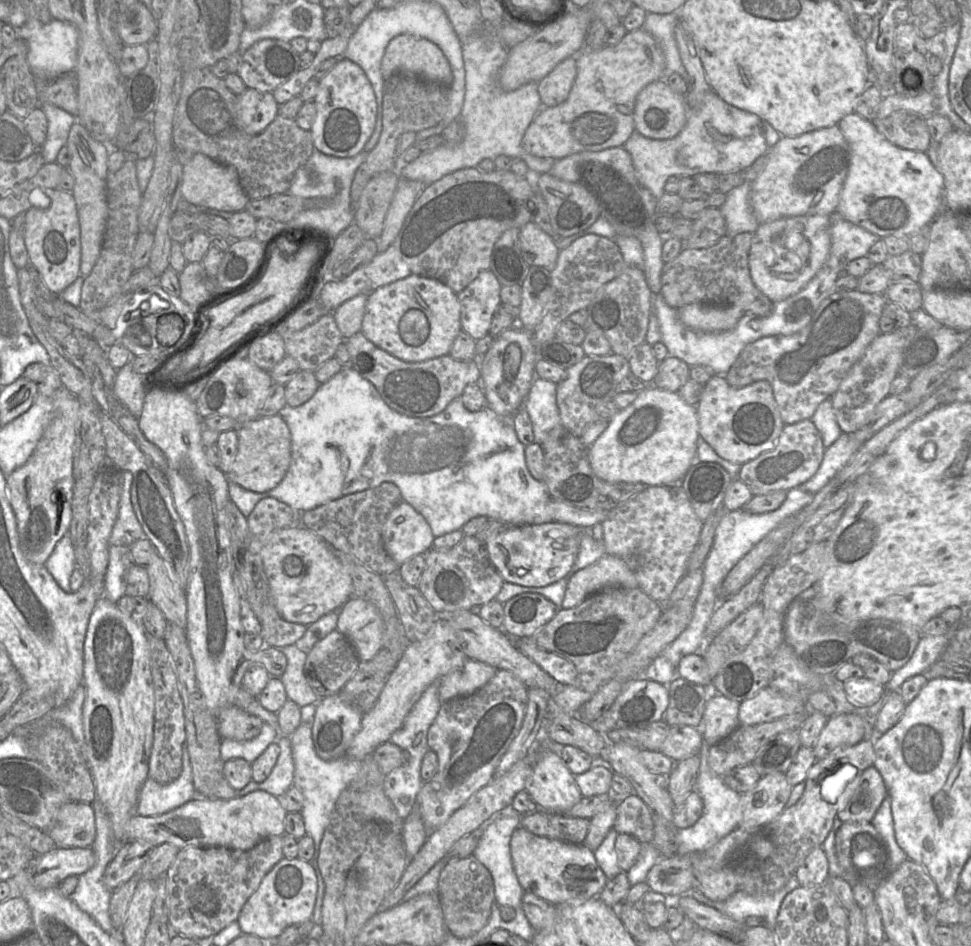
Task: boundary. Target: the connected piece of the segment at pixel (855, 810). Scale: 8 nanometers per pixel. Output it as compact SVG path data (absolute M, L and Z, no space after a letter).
M871 766L862 772L858 788L837 818L843 823L871 822L887 795L881 774Z

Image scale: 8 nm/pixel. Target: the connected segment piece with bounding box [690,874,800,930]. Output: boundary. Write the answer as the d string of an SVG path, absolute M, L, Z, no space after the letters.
M794 874L783 888L769 895L754 896L745 891L737 891L727 900L716 902L708 897L701 899L697 895L699 890L693 890L690 894L702 904L719 912L720 910L725 911L726 914L724 915L729 915L728 917L733 920L744 922L750 916L758 916L763 919L764 926L774 930L783 900L799 886L799 881Z

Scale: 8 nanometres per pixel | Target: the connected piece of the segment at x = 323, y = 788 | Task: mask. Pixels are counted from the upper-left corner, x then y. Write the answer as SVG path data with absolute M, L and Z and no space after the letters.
M301 722L298 728L289 736L289 739L295 766L294 785L304 796L304 805L300 813L304 820L306 835L310 836L314 841L314 856L310 863L317 877L317 894L312 920L315 925L320 926L322 922L322 904L325 892L324 880L317 865L320 844L340 794L349 783L356 778L361 769L362 761L347 755L334 760L323 760L320 758L316 753L312 740L312 724Z

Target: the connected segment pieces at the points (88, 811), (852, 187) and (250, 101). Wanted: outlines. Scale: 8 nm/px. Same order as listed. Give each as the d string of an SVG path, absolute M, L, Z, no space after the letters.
M65 803L57 812L49 837L56 847L89 848L96 837L94 811L90 803Z
M856 112L844 116L838 123L849 148L850 163L836 210L842 217L880 236L910 236L930 223L942 211L944 177L931 163L926 152L900 148L883 136L875 124Z
M246 88L237 96L236 113L239 127L249 135L264 131L278 115L279 104L271 92Z

